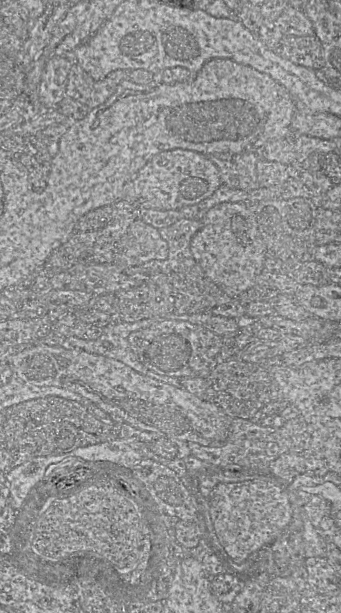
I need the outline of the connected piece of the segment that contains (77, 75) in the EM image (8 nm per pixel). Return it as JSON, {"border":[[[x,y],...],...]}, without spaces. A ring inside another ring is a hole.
{"border":[[[74,63],[71,66],[66,85],[66,96],[93,109],[103,103],[116,91],[123,79],[128,78],[128,70],[117,69],[103,80],[94,80],[84,69]]]}

